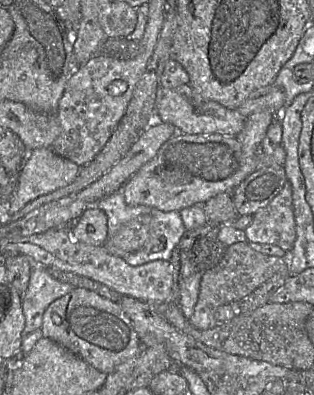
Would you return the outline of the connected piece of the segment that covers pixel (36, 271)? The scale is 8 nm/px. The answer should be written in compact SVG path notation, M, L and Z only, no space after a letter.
M34 265L30 272L27 290L21 297L25 317L22 338L40 329L47 307L74 288L71 284L54 278L44 265Z

